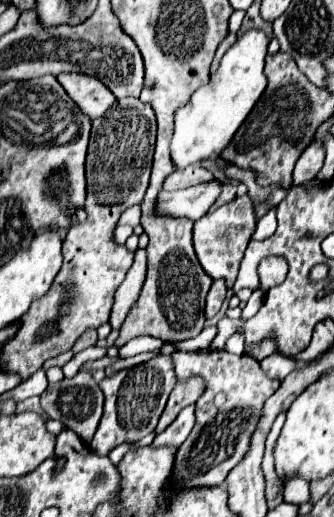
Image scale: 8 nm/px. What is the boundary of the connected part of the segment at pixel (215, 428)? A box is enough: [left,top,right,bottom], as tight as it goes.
[168,350,280,494]

